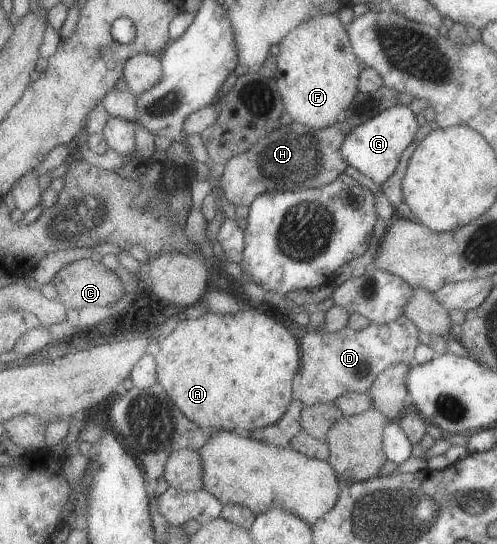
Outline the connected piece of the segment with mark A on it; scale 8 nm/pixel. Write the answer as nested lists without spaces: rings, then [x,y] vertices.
[[[244,307],[226,315],[208,312],[198,318],[179,321],[175,329],[157,343],[159,351],[154,356],[157,382],[182,415],[199,428],[216,427],[247,434],[276,423],[294,399],[295,379],[300,369],[298,340],[270,315],[243,310]]]

